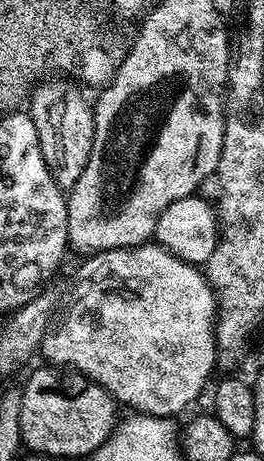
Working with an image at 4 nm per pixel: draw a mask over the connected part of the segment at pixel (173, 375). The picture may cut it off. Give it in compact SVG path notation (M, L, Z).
M146 244L144 246L132 246L131 248L119 248L118 250L102 250L86 258L89 259L81 266L81 274L85 279L77 286L77 299L70 304L65 319L62 322L60 319L52 327L51 332L45 335L43 343L44 361L58 368L80 370L92 382L104 386L106 392L112 394L122 407L130 406L130 411L139 414L150 414L156 418L173 418L178 416L177 414L183 413L200 396L201 389L205 385L207 385L206 387L210 385L209 377L213 374L213 365L217 362L217 354L219 355L219 345L215 333L215 315L219 310L217 307L218 296L210 285L208 277L202 271L200 274L197 271L200 269L194 263L185 262L184 259L171 253L160 244Z

